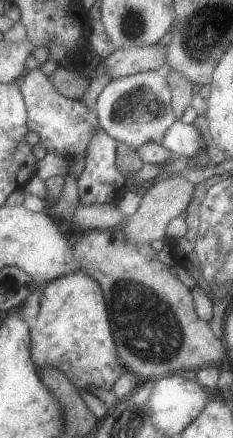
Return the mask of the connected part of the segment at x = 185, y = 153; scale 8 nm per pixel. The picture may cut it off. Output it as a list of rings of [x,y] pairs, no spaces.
[[[176,120],[165,132],[160,142],[174,157],[192,159],[197,153],[205,150],[202,135],[192,124],[184,125]]]

